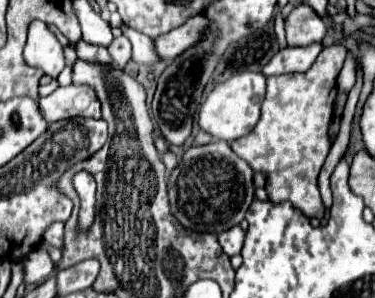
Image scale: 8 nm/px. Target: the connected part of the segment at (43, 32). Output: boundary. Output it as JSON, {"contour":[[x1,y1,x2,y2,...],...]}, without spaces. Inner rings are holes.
{"contour":[[34,20,30,23,23,57,30,67,42,69,50,77,58,77,66,65,64,47,46,23]]}

